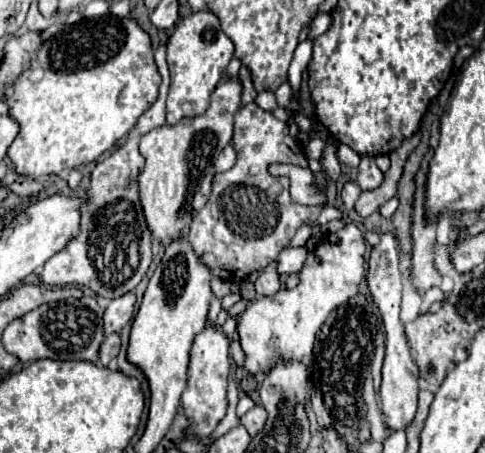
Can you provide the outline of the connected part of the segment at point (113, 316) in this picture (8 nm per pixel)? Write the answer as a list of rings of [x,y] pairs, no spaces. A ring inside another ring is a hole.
[[[135,291],[125,293],[123,297],[117,297],[109,303],[109,307],[105,309],[103,315],[103,323],[105,323],[105,335],[121,331],[131,319],[133,319],[133,311],[135,311]]]

